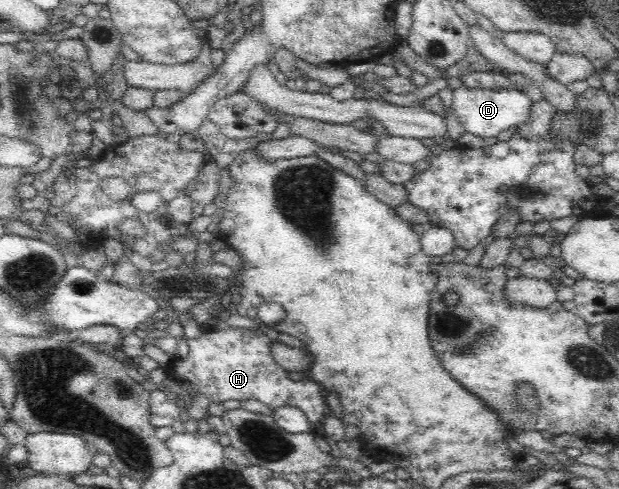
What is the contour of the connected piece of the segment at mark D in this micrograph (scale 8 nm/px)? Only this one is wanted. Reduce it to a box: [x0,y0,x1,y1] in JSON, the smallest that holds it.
[452,86,531,138]

